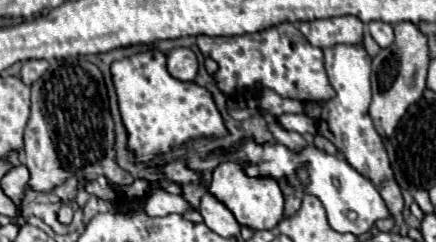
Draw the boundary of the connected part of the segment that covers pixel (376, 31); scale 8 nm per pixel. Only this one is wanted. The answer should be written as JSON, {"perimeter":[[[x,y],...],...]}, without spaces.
{"perimeter":[[[370,22],[368,30],[380,48],[388,48],[394,42],[394,30],[386,22]]]}

